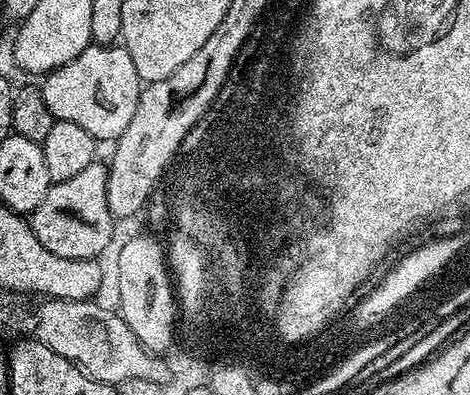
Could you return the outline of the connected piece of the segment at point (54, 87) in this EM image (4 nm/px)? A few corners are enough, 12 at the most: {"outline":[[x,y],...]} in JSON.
{"outline":[[92,43],[46,74],[56,121],[114,143],[141,82],[122,44]]}

